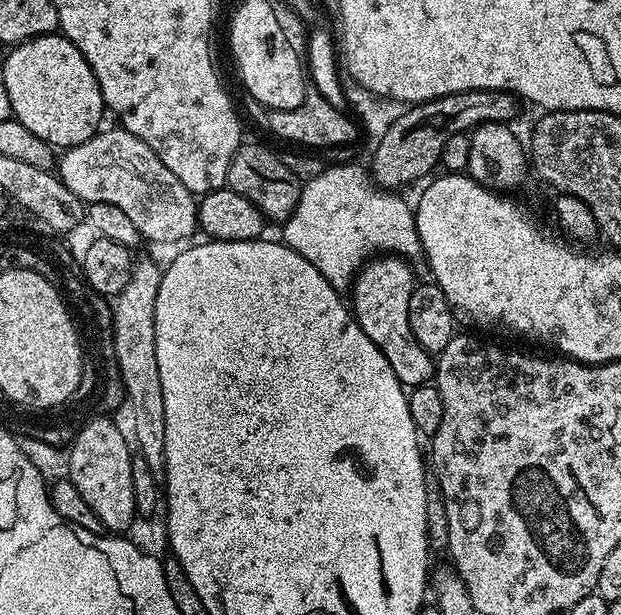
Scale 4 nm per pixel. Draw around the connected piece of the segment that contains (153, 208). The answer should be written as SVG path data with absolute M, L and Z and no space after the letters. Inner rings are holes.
M127 129L100 130L85 143L64 150L57 161L57 175L79 200L110 203L133 222L145 241L161 245L179 243L198 230L198 202L181 179L158 159L147 143Z

